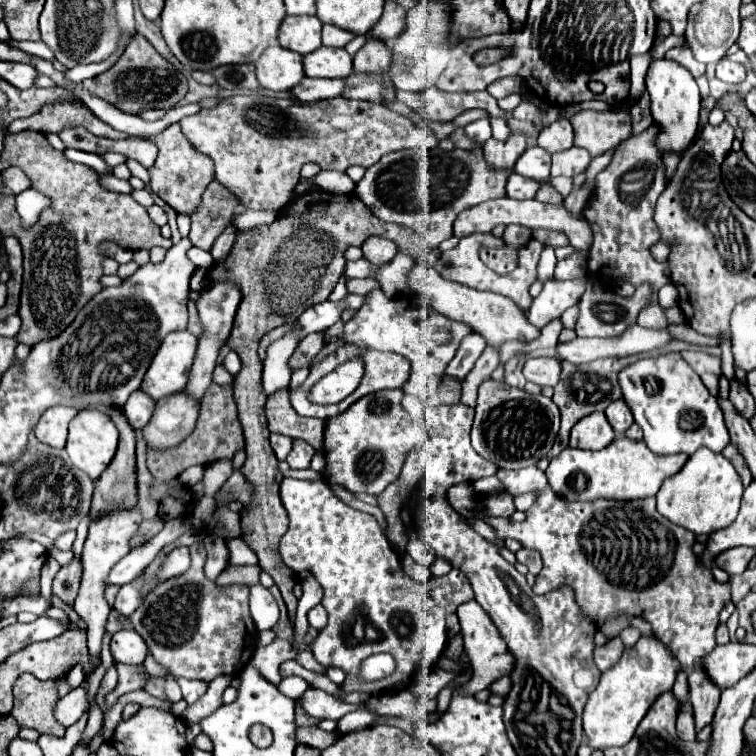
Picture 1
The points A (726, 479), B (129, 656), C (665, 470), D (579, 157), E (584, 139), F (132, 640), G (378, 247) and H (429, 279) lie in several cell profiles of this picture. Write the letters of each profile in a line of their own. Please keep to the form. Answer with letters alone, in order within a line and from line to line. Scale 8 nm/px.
A
B F
C
D
E
G
H

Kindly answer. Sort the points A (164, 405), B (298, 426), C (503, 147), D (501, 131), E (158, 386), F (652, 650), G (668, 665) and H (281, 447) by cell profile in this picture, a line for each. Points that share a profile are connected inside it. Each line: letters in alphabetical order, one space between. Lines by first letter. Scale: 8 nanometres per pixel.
A
B
C
D
E
F G
H

